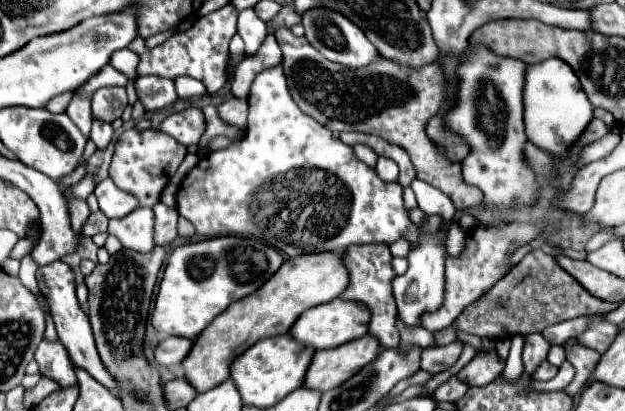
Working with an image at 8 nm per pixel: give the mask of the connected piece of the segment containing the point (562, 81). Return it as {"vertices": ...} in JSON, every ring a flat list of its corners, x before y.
{"vertices":[[549,58,539,64,529,64,523,88,525,106,525,134,537,148,555,158,565,158,569,148,581,138,589,122,593,120,593,106,583,92,579,78,561,58]]}

